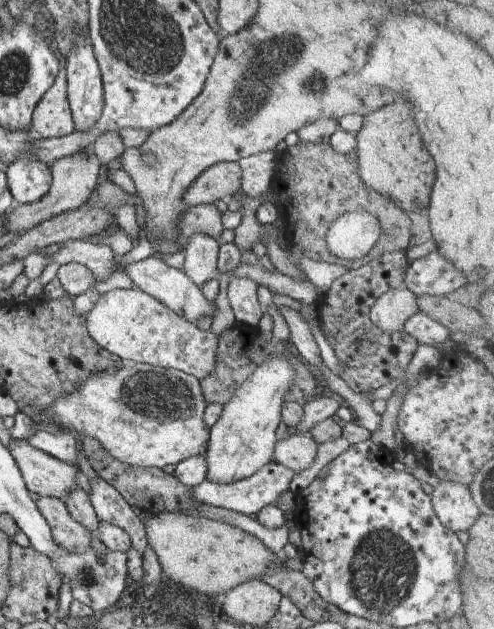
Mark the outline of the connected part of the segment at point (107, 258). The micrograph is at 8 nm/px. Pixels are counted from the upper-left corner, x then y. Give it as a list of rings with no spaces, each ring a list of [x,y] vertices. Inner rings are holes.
[[[68,239],[57,252],[47,252],[52,253],[52,260],[58,262],[58,264],[68,264],[68,262],[78,262],[78,264],[84,264],[92,270],[92,274],[98,278],[100,281],[105,281],[112,276],[114,270],[114,264],[118,262],[120,264],[120,259],[116,258],[115,254],[112,252],[112,248],[108,244],[94,244],[91,240],[86,239]]]

